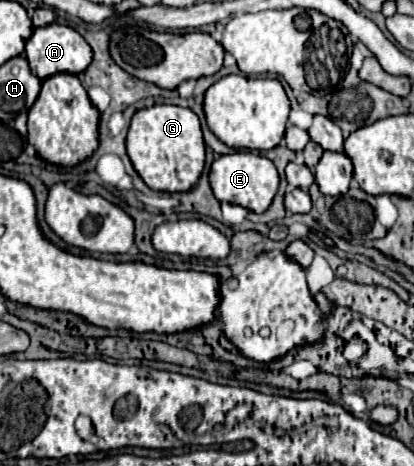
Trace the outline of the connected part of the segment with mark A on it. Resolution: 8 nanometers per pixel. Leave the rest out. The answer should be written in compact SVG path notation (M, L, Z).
M52 23L50 27L34 29L32 37L26 41L24 53L26 53L26 59L30 63L32 73L38 79L46 79L46 77L52 77L56 73L78 75L78 73L86 71L86 67L92 63L92 49L84 41L84 37L78 31L74 31L72 27L64 27L58 23Z

